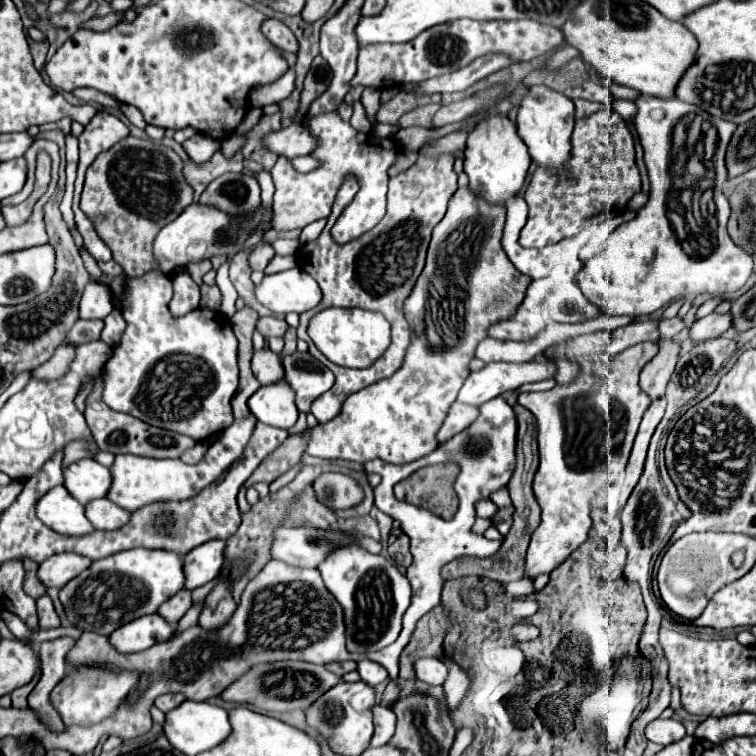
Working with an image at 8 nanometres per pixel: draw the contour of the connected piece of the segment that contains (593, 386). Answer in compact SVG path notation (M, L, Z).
M646 342L628 348L626 352L614 358L608 356L600 358L600 354L574 356L570 360L580 366L580 374L570 384L556 386L548 392L530 392L518 396L518 404L528 408L536 416L538 446L540 446L540 466L534 476L534 494L542 508L542 522L532 534L526 552L526 568L524 568L526 578L534 580L540 574L550 574L588 538L588 530L592 524L590 502L596 498L600 490L616 482L624 472L634 436L638 432L638 424L642 420L642 414L650 406L650 396L642 392L638 384L638 376L644 364L650 362L656 354L658 354L658 344Z

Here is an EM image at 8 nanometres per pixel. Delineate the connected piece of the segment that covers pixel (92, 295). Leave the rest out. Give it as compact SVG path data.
M88 282L80 300L80 318L106 318L112 310L112 292L108 284Z

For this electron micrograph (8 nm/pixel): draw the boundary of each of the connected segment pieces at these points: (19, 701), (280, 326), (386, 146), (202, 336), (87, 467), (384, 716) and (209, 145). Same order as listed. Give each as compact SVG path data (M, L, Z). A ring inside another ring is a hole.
M36 672L36 676L26 684L26 686L20 686L18 690L14 690L10 696L12 696L12 704L16 706L16 708L26 708L28 706L28 702L26 702L26 698L28 698L28 694L30 694L30 690L36 686L36 682L40 680L40 672Z
M266 316L266 318L260 318L258 320L256 330L260 330L264 338L268 338L268 336L284 336L284 332L288 330L288 324L286 324L284 318Z
M324 112L312 116L308 120L310 132L318 138L318 148L314 150L314 158L322 162L314 172L302 174L296 172L290 164L290 158L280 156L276 166L270 170L276 192L274 192L274 230L294 230L312 224L314 220L328 218L336 192L340 190L346 176L354 176L360 189L354 196L352 204L342 212L338 222L332 228L332 236L336 242L344 244L348 240L358 238L366 230L374 228L386 213L388 192L388 168L396 160L398 144L392 138L378 138L374 134L360 134L348 122L344 122L338 112Z
M150 272L142 278L132 278L126 284L124 310L126 330L118 346L114 346L110 360L104 364L104 392L102 400L116 412L126 412L150 426L182 432L194 440L208 440L216 432L226 430L232 422L230 398L238 388L236 348L238 340L226 316L208 308L196 308L188 316L174 318L168 312L172 298L172 280L162 272Z
M94 458L78 460L64 470L64 486L80 504L104 498L106 488L110 488L110 470Z
M376 704L372 708L372 714L374 714L374 736L372 736L370 746L384 746L394 736L396 716L394 716L394 712L390 708L380 706L380 704Z
M194 134L182 146L194 162L206 162L212 158L214 152L220 150L220 142L216 142L210 136L204 136L204 134Z

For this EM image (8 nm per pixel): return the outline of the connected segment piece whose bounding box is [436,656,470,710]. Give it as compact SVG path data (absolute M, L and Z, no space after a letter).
M436 656L438 660L446 660L448 662L448 680L444 680L444 684L442 684L442 688L444 688L444 692L446 692L446 698L448 698L448 704L450 704L450 710L454 710L454 708L458 708L460 706L460 702L462 702L462 698L464 698L464 694L466 694L466 690L468 690L468 684L470 684L470 680L468 680L468 676L466 676L466 672L464 670L460 670L460 666L458 664L454 664L454 662L450 662L448 658L444 658L444 656Z

